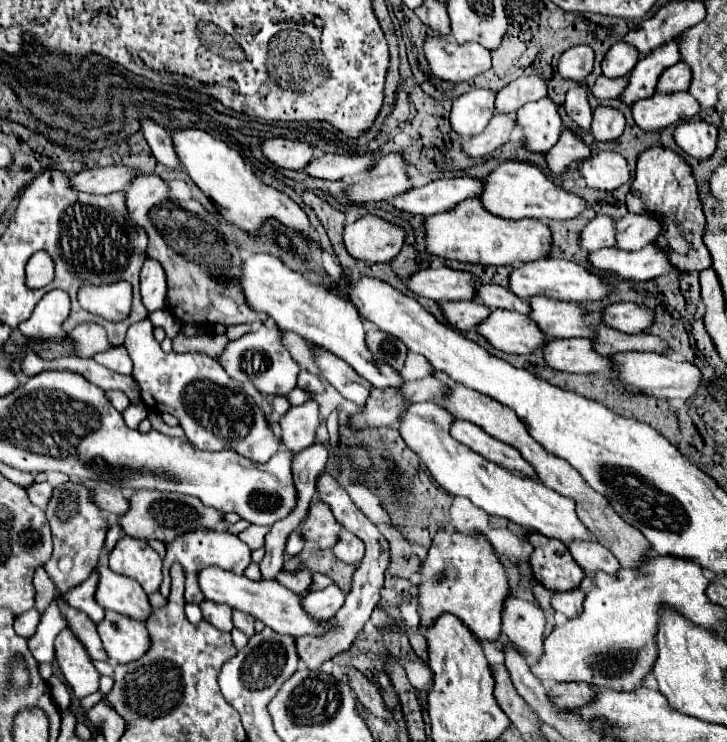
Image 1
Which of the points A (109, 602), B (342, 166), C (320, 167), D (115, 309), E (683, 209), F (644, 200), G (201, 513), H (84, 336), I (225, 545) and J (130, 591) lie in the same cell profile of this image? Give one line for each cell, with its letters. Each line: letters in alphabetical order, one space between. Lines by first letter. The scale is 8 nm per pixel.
A J
B C
D
E F
G
H
I

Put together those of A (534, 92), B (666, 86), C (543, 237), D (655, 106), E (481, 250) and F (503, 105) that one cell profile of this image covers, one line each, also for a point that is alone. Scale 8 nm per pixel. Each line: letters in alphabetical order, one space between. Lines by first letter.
A F
B
C E
D

